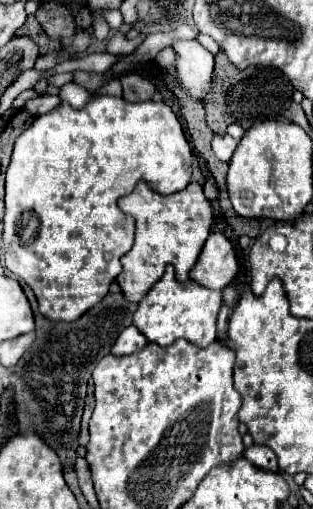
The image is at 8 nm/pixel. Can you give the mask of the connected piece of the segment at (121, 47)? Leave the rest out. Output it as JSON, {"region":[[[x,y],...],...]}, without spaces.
{"region":[[[116,32],[116,34],[108,40],[106,52],[112,52],[112,54],[130,54],[142,40],[144,40],[144,34],[140,34],[140,36],[134,38],[134,40],[128,40],[122,32]]]}

